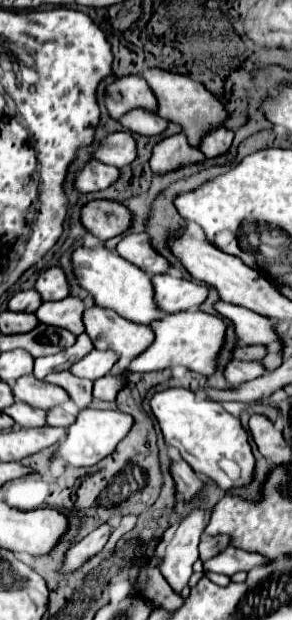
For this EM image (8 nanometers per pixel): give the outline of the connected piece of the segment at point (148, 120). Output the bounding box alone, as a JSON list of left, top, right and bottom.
[119,109,167,137]

